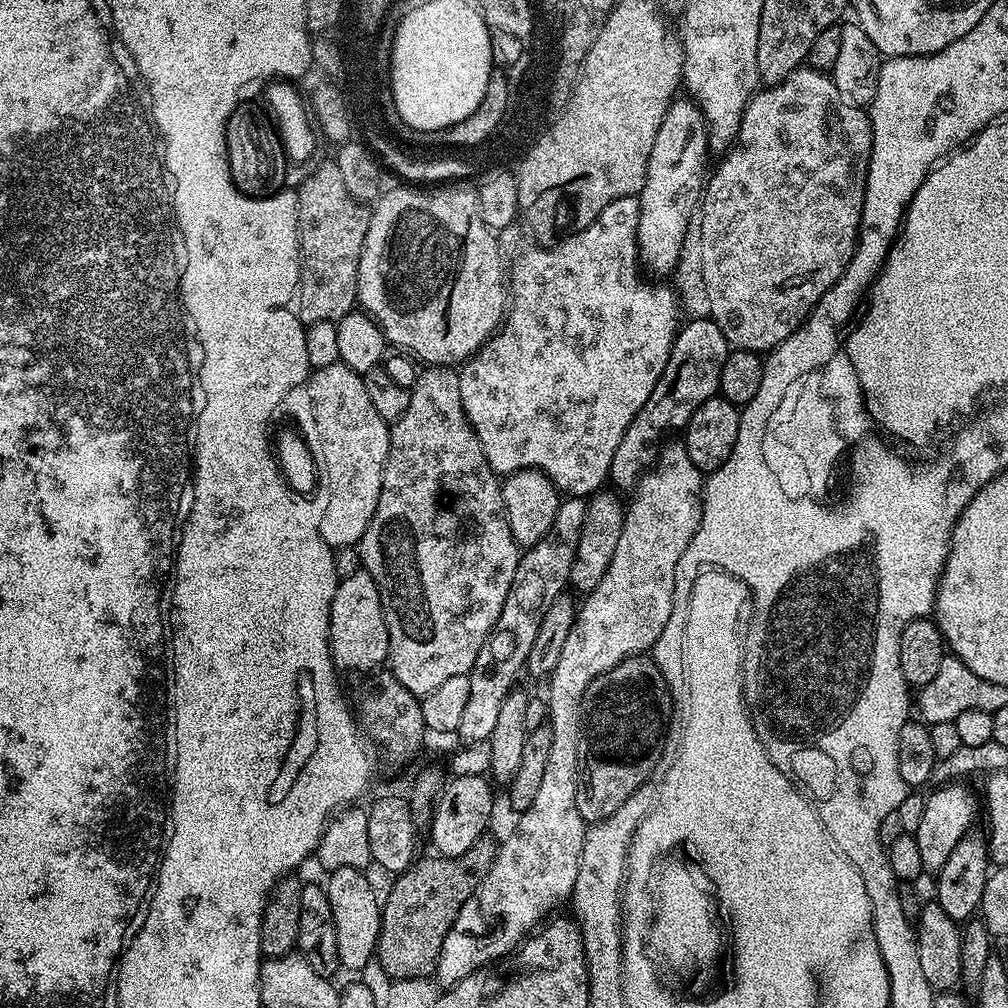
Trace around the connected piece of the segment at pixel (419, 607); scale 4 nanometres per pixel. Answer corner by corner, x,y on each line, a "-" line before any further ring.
425,367
417,375
416,385
410,390
410,402
391,425
388,457
382,470
382,490
378,494
378,506
374,510
374,518
370,518
370,526
366,526
366,534
359,542
358,551
362,567
374,578
378,594
382,598
388,627
388,660
390,665
392,664
391,675
395,676
398,682
402,682
402,686
406,686
406,690
410,690
410,694
417,698
430,694
430,690
434,690
438,682
446,682
446,678
467,676
476,664
478,654
483,652
488,635
498,622
498,614
502,614
502,602
506,602
506,594
510,590
510,582
514,582
514,574
522,552
514,542
514,534
510,534
510,522
506,518
504,494
498,483
497,473
488,465
486,454
466,418
460,393
460,378
451,367

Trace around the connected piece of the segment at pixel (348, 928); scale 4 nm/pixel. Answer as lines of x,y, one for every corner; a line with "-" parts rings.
334,868
327,873
328,902
334,938
337,939
340,968
356,972
373,959
376,950
376,941
380,939
381,901
376,900
376,892
372,889
370,881
364,877
365,873
358,868

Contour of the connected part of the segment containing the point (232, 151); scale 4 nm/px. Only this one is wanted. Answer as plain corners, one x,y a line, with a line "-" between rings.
263,103
237,104
225,127
224,141
228,155
228,172
239,192
248,196
275,196
285,187
290,164
285,157
273,117
266,111

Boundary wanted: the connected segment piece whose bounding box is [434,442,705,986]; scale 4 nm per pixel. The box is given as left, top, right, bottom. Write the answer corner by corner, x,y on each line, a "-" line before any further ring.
683,443
668,444
660,452
656,465
645,471
631,489
629,500
624,508
624,525
622,534
618,534
618,544
614,546
614,554
594,590
583,597
579,605
574,626
566,634
566,642
562,645
562,654
558,654
558,662
550,674
548,684
548,700
546,699
546,724
552,727
552,737
548,740
542,782
538,785
538,794
534,802
519,813
520,821
512,832
512,837
505,844
499,845
496,857
490,871
482,878
476,888
474,904
480,907
480,912
490,919
496,920
496,925
488,929
480,924
476,916
465,915
459,922
453,924
446,934
440,951
434,961
434,976
444,983
444,986
456,984
472,972
481,971
495,965
501,958
513,953
529,936
533,935
545,923
548,911
559,900
567,901
572,894
572,887
578,878
578,866
583,850
583,840
586,831
586,821
578,814
576,795
578,794
578,758
580,757
580,703
584,691
602,673
608,672
618,662
622,662
629,654
644,654
652,648
660,637
660,631
670,618
671,602
674,598
676,585
676,567
686,546
694,538
698,526
702,522
704,509
705,477
690,462

